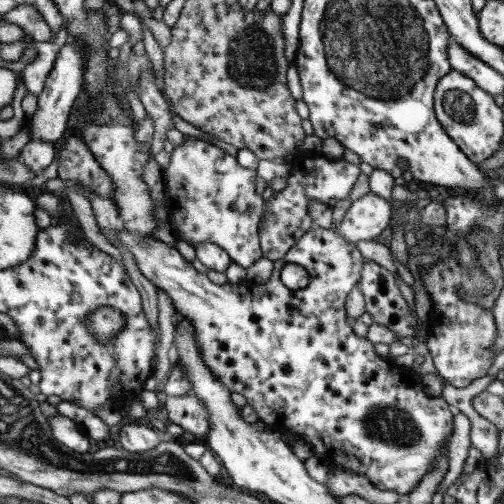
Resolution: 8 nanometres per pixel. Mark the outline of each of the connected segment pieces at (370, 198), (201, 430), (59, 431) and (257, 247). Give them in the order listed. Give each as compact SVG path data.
M373 192L354 200L338 224L331 223L330 230L347 243L372 240L391 226L391 204Z
M193 394L167 395L163 414L170 419L171 423L185 429L186 439L207 436L210 429L209 410L207 410L205 402L201 402Z
M60 413L59 416L49 419L49 423L51 423L55 438L69 448L81 454L91 450L93 439L90 438L90 435L86 433L78 422Z
M184 136L185 140L181 144L175 146L171 152L171 158L167 170L164 171L163 178L165 179L165 184L168 186L168 189L165 190L165 198L167 198L167 206L171 208L171 228L173 228L173 233L175 237L179 239L185 239L189 241L193 247L202 244L203 242L215 242L220 246L223 246L223 249L230 255L232 262L241 266L243 269L248 270L251 267L254 267L259 260L264 258L264 253L262 252L262 242L260 237L259 226L262 222L262 216L264 212L264 201L261 195L257 195L257 172L253 166L248 168L243 168L235 156L229 155L221 148L213 145L212 143L199 140L191 136Z

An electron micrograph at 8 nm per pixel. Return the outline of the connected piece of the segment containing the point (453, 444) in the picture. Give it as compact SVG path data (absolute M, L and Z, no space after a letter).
M459 411L453 413L453 430L449 435L448 444L448 469L445 471L440 484L437 486L437 491L445 492L447 487L459 478L463 460L467 455L467 450L470 447L470 424L469 418Z

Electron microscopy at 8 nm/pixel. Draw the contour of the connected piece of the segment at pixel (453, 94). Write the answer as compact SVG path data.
M451 69L447 74L439 77L433 93L433 110L445 134L473 164L489 158L501 147L502 110L493 102L491 94L477 88L472 78L463 73Z

